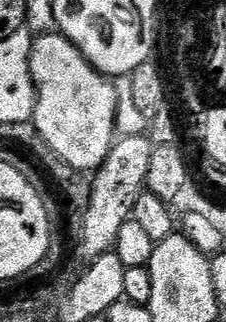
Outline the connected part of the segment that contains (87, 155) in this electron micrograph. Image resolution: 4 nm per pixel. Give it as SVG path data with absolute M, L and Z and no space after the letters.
M59 32L38 35L33 42L31 70L36 85L37 102L33 121L42 143L73 169L96 172L105 162L115 141L117 96L112 81L98 73L69 38Z

